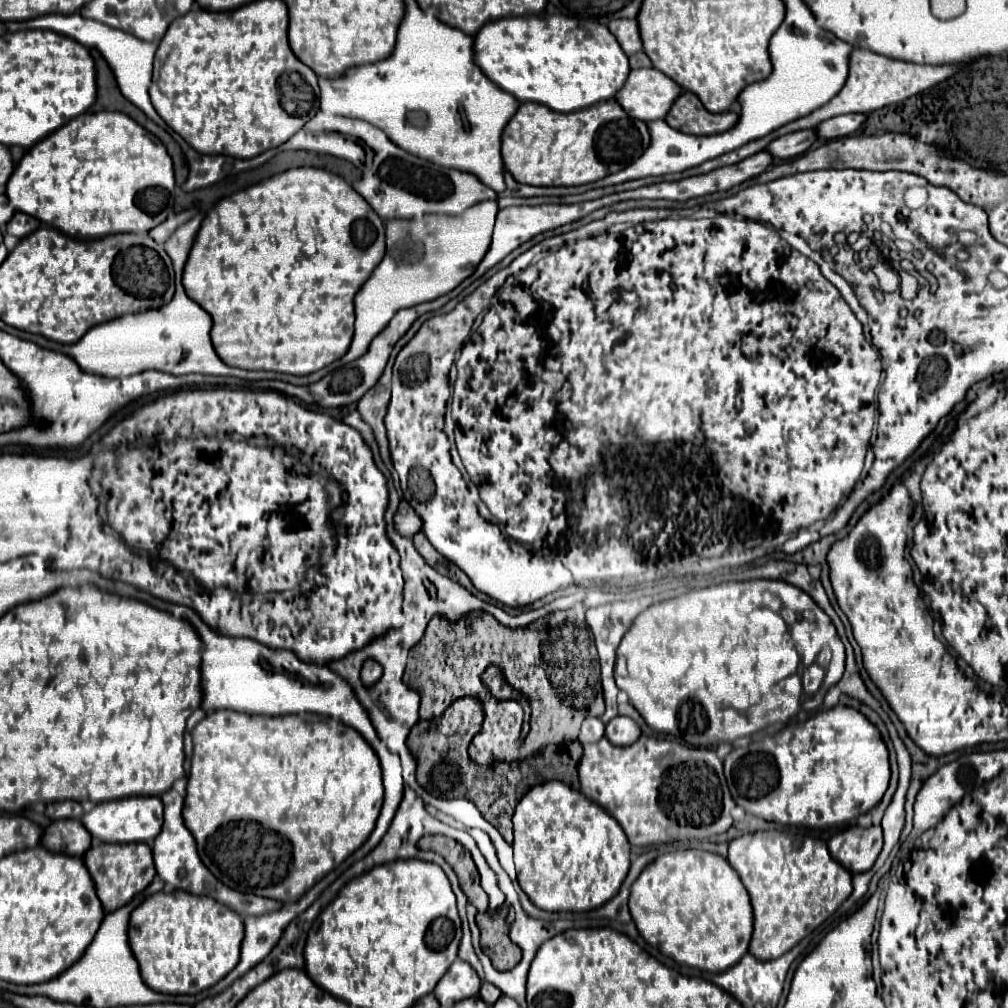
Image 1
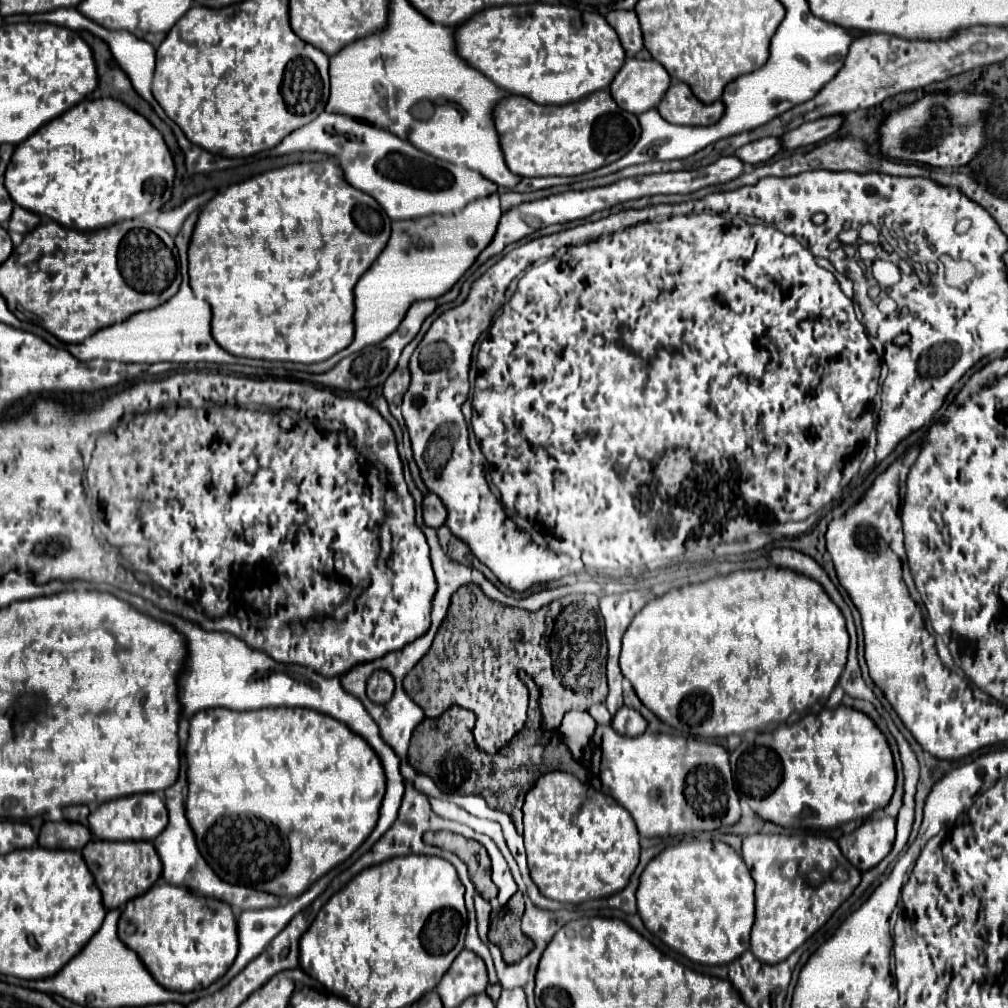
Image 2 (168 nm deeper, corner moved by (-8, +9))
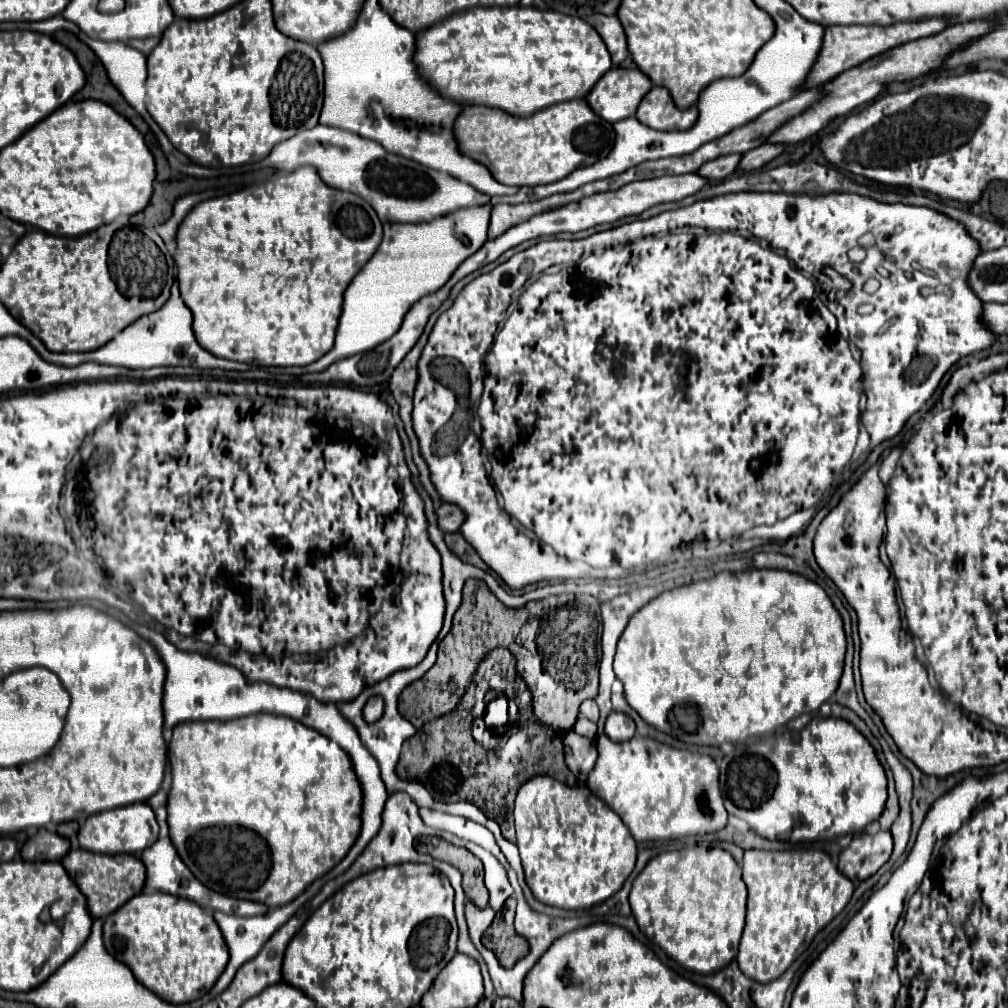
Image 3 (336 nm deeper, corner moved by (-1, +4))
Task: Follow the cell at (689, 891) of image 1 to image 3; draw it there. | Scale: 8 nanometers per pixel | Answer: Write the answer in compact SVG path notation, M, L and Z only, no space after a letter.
M720 847L664 851L648 861L630 891L640 931L682 967L698 973L724 969L736 953L746 917L746 885L734 857Z

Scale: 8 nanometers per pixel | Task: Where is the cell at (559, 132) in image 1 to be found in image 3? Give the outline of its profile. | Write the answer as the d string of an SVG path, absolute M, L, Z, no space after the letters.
M574 99L574 101L564 101L556 103L552 107L546 107L532 117L512 117L500 109L490 109L482 105L468 105L460 111L460 115L454 121L454 139L458 145L458 151L464 157L470 157L492 173L492 177L502 183L502 185L548 185L554 181L564 179L578 167L586 167L596 163L598 159L606 157L614 145L614 129L608 121L602 121L584 99Z

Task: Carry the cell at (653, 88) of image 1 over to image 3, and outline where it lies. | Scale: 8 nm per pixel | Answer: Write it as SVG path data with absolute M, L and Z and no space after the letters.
M612 67L586 95L592 111L608 121L616 123L620 119L632 117L640 97L652 87L650 79L638 69L620 69Z

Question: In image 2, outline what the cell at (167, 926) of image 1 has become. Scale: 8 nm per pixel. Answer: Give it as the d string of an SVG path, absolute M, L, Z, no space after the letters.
M173 884L153 886L143 896L129 900L119 918L119 938L141 958L145 968L153 974L153 978L167 990L177 992L193 992L201 990L215 980L219 980L233 964L239 952L237 938L237 918L229 904L221 900L211 900L199 896L195 892L187 892L187 888L179 888Z

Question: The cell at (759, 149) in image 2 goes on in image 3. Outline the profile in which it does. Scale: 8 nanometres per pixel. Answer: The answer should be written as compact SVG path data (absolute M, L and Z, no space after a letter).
M724 155L724 157L718 157L716 161L708 161L708 165L702 165L696 173L700 173L700 177L712 181L712 183L718 183L730 175L734 175L734 169L738 165L742 155Z

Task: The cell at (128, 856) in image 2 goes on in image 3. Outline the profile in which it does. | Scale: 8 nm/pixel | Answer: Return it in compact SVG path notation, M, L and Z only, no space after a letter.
M72 849L62 859L62 865L72 881L78 885L80 893L86 897L88 911L94 919L114 913L120 905L124 905L124 901L142 891L146 879L144 865L136 855L100 855L84 849Z

